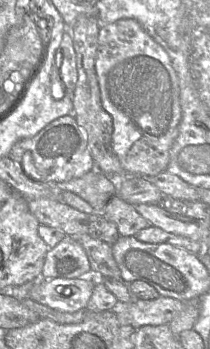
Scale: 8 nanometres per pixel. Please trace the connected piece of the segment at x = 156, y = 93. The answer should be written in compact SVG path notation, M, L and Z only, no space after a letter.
M131 18L102 24L99 29L95 71L101 103L113 121L112 149L129 176L155 176L166 171L170 149L178 135L182 118L179 79L165 49Z

